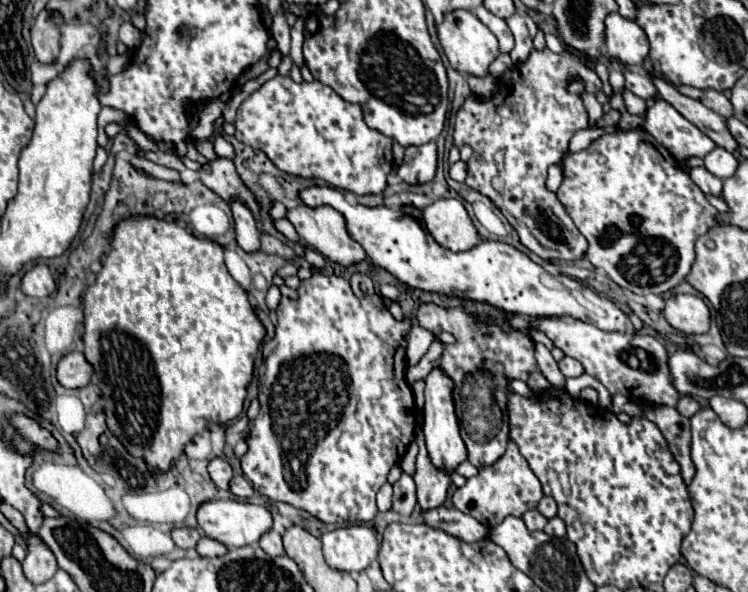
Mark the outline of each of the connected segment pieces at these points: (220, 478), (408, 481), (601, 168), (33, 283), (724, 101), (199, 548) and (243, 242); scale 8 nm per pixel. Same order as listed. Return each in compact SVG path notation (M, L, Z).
M218 457L208 463L208 473L210 473L212 481L214 481L220 489L228 489L228 483L230 483L230 479L232 479L232 475L234 475L230 463L224 461L224 459L218 459Z
M402 475L394 485L394 497L392 497L392 509L400 515L412 515L416 507L416 485L410 475Z
M618 129L602 135L588 149L566 155L562 165L564 181L558 189L558 197L578 231L588 239L586 257L596 269L602 269L614 283L638 295L662 295L686 279L696 261L694 243L700 235L708 233L710 227L718 225L718 209L708 203L706 195L674 159L664 157L656 145L650 143L644 129Z
M38 263L20 281L20 291L30 297L48 297L56 289L56 283L46 265Z
M680 85L678 91L686 97L692 97L692 99L698 99L700 103L704 103L706 107L710 107L712 111L716 111L718 115L722 117L732 117L732 105L728 101L728 97L720 91L714 91L714 89L696 89L696 87L690 87L690 85Z
M202 537L196 545L196 553L202 557L216 557L216 555L224 555L228 549L224 545L220 545L218 541L212 541L208 537Z
M238 197L228 199L228 205L234 213L234 229L236 229L238 245L244 251L258 251L260 249L260 231L256 227L256 219L254 219L252 211Z

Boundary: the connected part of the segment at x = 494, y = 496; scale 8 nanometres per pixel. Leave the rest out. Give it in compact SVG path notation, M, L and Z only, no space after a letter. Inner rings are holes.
M508 441L506 453L492 465L482 469L476 477L470 477L464 487L456 489L452 495L452 505L460 509L466 515L472 515L476 521L480 521L484 527L496 527L504 517L514 515L522 517L526 511L536 509L538 501L542 499L542 487L532 469L528 467L528 461L520 455L516 449L516 443Z

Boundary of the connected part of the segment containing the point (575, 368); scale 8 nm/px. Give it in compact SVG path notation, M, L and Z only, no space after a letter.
M572 357L560 359L560 361L558 361L558 367L560 367L560 371L564 373L564 377L578 377L578 375L584 373L584 367L582 367L576 359L572 359Z

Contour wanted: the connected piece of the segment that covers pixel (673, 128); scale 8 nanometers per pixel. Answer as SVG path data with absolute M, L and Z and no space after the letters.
M658 99L646 111L644 129L662 143L678 161L690 157L706 157L716 143L706 137L696 125L684 119L668 101Z

